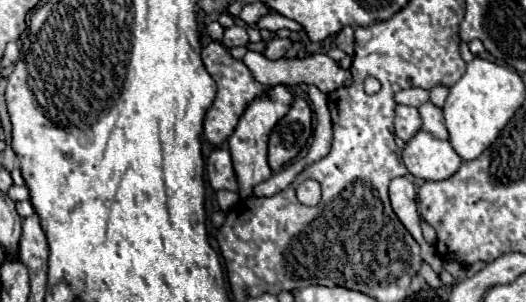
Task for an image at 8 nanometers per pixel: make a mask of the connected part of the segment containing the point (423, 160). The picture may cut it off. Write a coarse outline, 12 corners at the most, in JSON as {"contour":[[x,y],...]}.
{"contour":[[420,129],[404,147],[410,175],[452,177],[462,159],[448,141]]}

